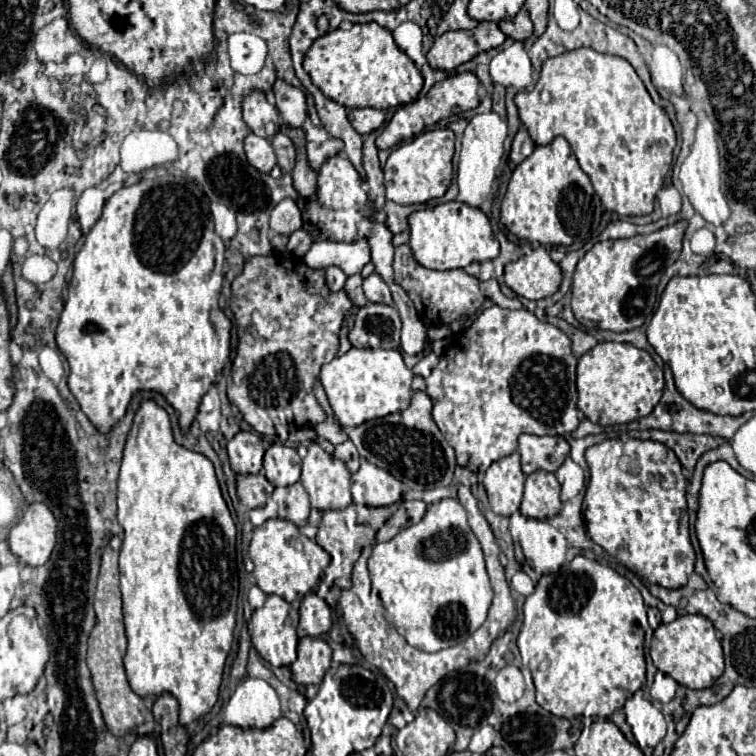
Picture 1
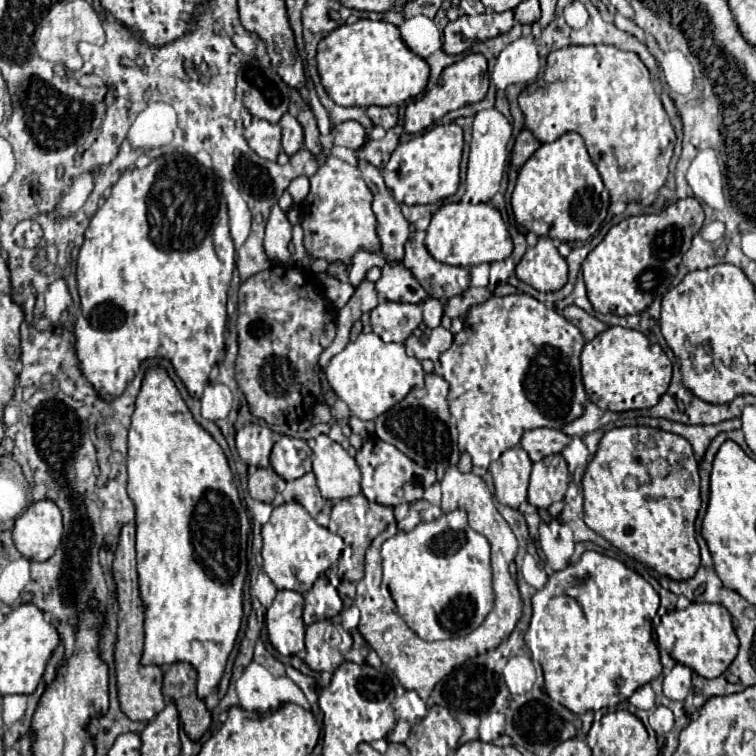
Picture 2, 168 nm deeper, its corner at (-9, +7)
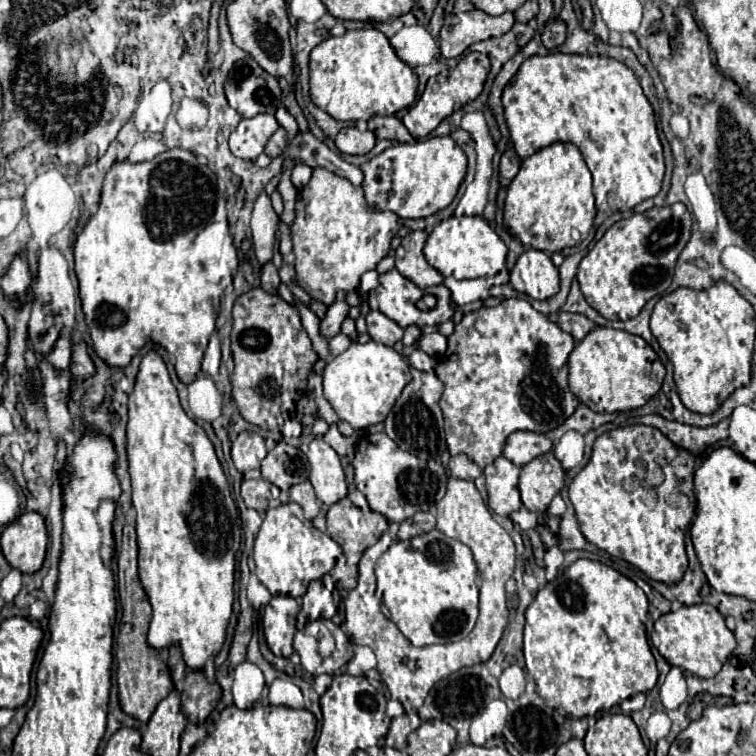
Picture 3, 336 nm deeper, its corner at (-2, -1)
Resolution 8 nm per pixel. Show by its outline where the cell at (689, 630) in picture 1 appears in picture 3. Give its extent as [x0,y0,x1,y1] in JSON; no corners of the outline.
[653,603,735,679]

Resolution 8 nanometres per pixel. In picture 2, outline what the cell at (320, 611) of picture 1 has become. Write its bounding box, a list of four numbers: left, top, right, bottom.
[304,575,343,625]

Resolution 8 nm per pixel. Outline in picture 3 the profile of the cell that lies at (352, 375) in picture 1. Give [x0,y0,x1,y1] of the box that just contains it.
[323,343,411,429]

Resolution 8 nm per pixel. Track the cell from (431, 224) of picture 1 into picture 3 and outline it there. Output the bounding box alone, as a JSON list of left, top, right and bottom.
[423,215,507,279]

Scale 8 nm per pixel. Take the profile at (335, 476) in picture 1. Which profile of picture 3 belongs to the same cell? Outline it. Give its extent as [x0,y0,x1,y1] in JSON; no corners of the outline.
[307,437,347,505]

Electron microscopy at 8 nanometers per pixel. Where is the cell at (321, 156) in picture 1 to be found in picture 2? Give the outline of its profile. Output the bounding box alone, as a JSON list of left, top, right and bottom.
[332,121,366,149]

